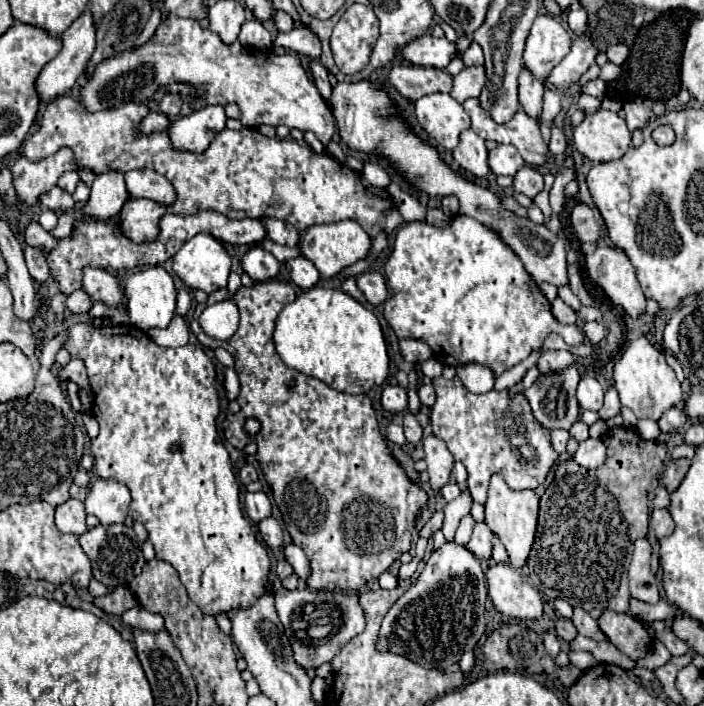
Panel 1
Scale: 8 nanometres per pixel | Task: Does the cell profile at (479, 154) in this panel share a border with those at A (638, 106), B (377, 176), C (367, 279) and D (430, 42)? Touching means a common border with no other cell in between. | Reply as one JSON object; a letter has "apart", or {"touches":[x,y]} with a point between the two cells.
{"A":"apart","B":"apart","C":"apart","D":"apart"}

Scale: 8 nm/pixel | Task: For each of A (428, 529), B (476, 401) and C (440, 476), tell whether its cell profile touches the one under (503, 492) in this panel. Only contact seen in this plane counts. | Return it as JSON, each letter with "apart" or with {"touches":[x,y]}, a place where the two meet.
{"A":"apart","B":{"touches":[505,483]},"C":"apart"}

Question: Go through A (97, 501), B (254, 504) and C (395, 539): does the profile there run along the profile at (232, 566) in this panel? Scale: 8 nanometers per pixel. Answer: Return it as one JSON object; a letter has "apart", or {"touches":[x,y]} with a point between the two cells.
{"A":{"touches":[125,487]},"B":{"touches":[245,514]},"C":{"touches":[199,344]}}

